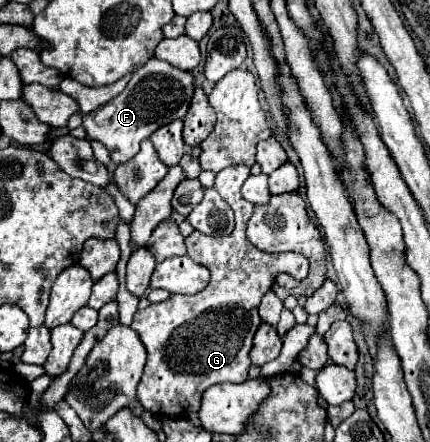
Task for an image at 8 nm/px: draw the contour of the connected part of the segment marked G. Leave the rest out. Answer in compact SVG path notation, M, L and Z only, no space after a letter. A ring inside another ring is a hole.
M233 165L217 173L215 177L215 189L221 193L221 197L231 205L235 211L235 229L229 237L207 237L199 231L193 231L191 237L185 239L187 245L187 255L196 263L207 267L210 271L209 287L193 297L187 295L171 295L167 301L161 303L151 303L147 309L137 311L133 317L131 327L137 331L141 343L147 349L147 365L139 383L139 401L141 405L155 413L155 415L189 415L199 411L201 407L201 397L207 387L215 383L243 383L247 379L247 369L251 365L249 351L251 351L251 341L253 335L261 323L261 317L257 313L257 307L261 303L261 297L271 289L275 283L275 277L279 273L287 273L295 279L305 279L309 273L309 261L299 255L299 253L265 253L259 251L249 243L245 237L245 227L247 221L253 213L253 205L243 199L241 195L241 185L249 177L249 167L243 165Z

